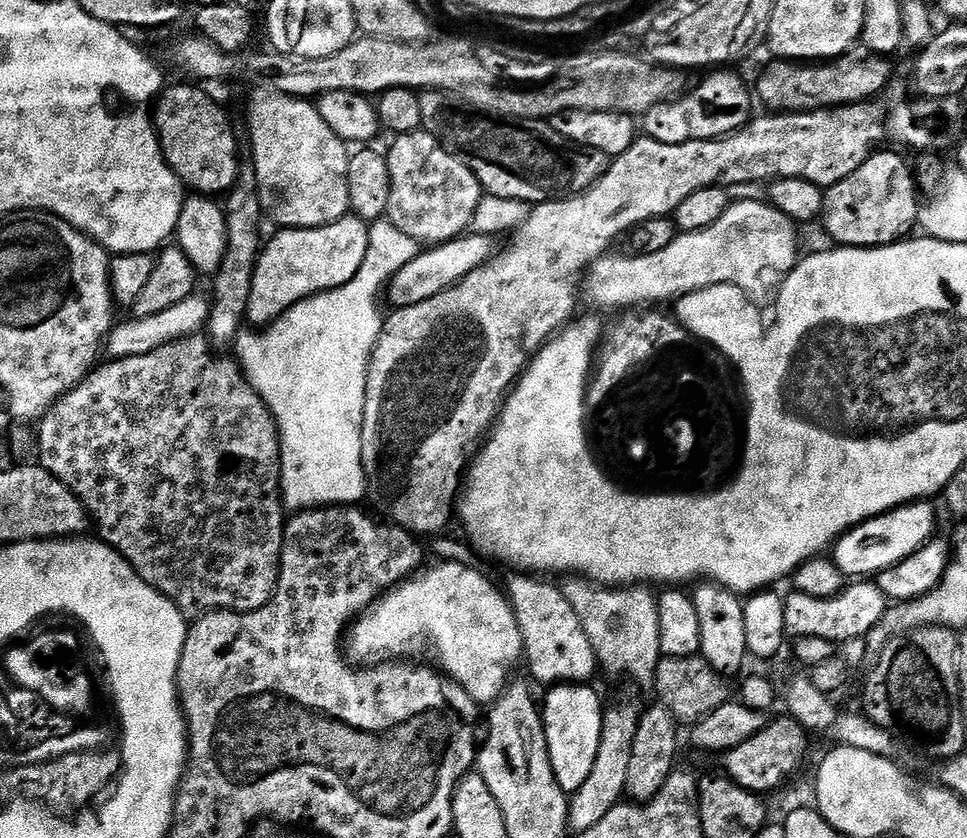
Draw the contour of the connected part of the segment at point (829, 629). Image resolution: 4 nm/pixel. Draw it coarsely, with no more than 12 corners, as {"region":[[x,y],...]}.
{"region":[[876,582],[837,596],[793,591],[784,627],[833,642],[867,637],[890,607]]}

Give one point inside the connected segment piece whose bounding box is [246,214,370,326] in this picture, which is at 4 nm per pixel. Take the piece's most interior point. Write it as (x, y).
(299, 262)

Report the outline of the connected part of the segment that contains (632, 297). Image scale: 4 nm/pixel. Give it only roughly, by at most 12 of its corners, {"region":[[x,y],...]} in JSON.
{"region":[[737,200],[665,249],[605,254],[582,281],[592,304],[737,284],[783,284],[797,221]]}

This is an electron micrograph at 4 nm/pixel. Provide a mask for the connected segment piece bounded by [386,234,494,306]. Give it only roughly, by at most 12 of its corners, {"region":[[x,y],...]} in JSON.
{"region":[[461,235],[404,260],[386,288],[416,304],[483,266],[487,235]]}

